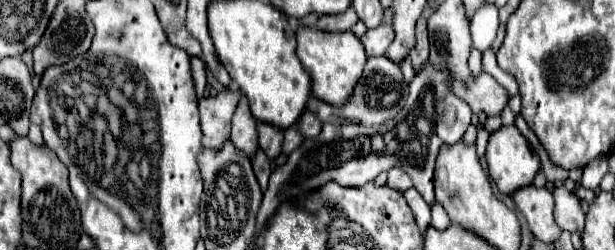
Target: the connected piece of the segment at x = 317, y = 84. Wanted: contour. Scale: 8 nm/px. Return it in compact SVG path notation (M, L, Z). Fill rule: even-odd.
M300 27L296 31L296 39L296 55L302 65L312 73L312 95L330 105L344 105L350 99L350 93L354 91L354 85L358 83L358 77L362 75L362 69L366 65L366 53L360 39L352 31L326 33L308 27Z

